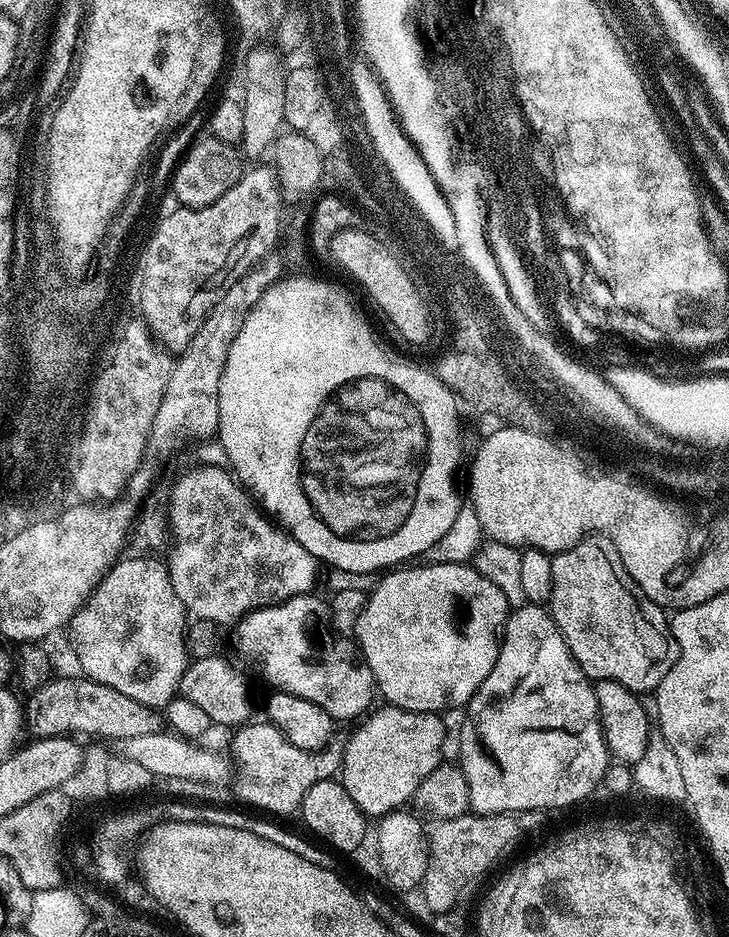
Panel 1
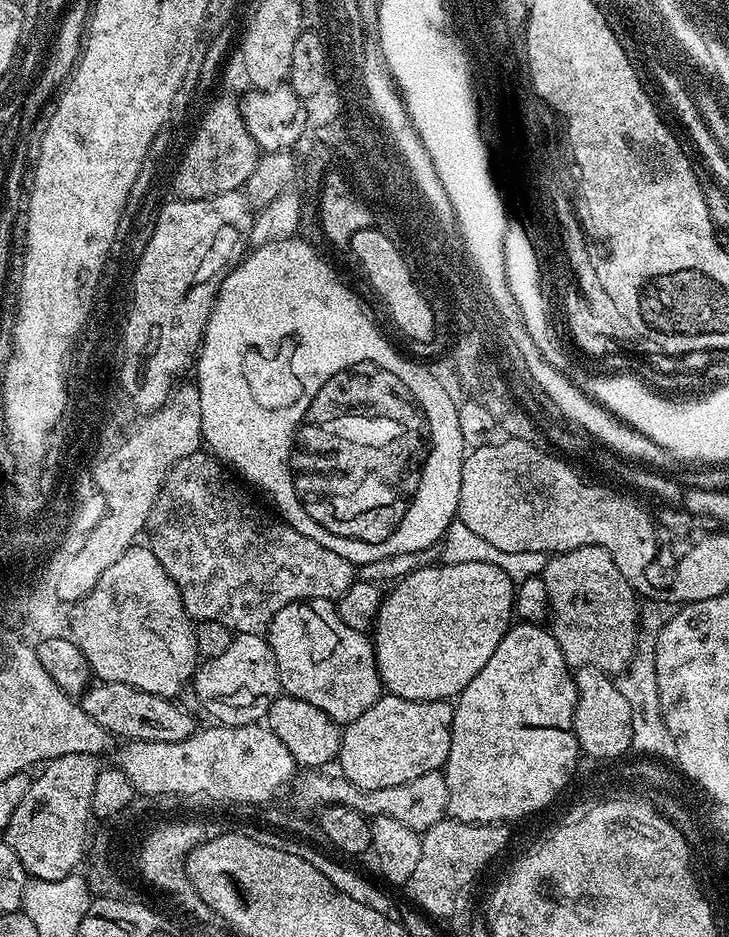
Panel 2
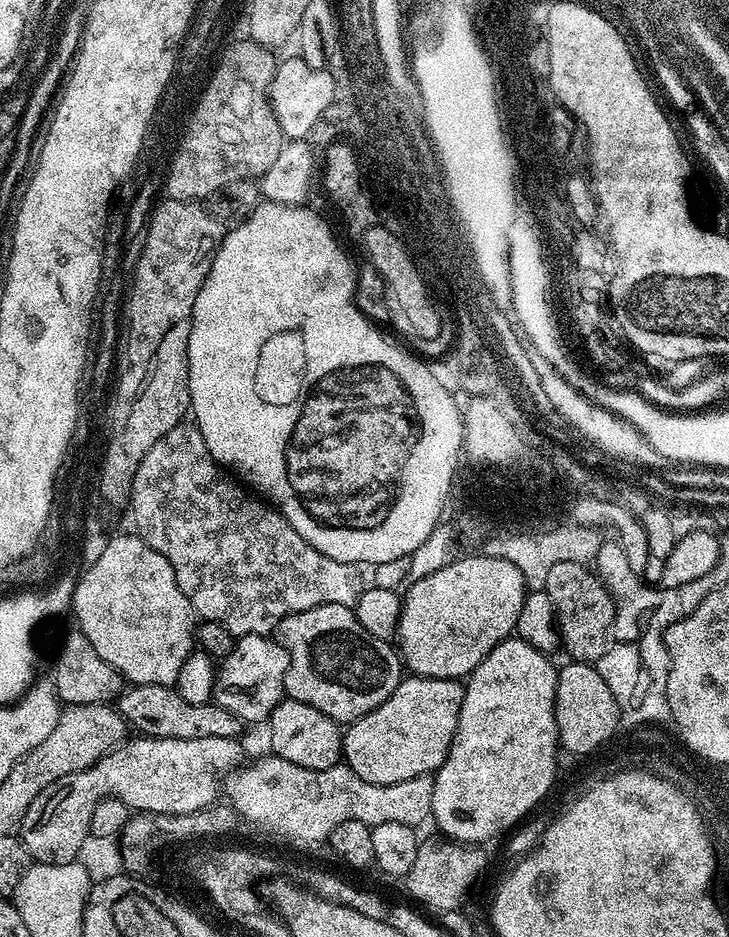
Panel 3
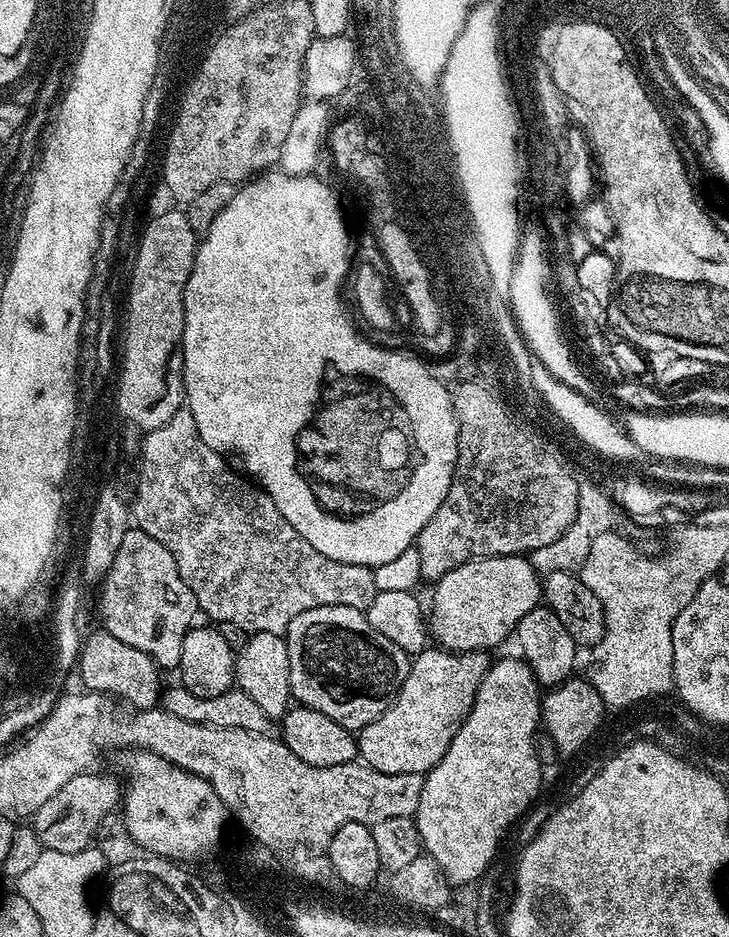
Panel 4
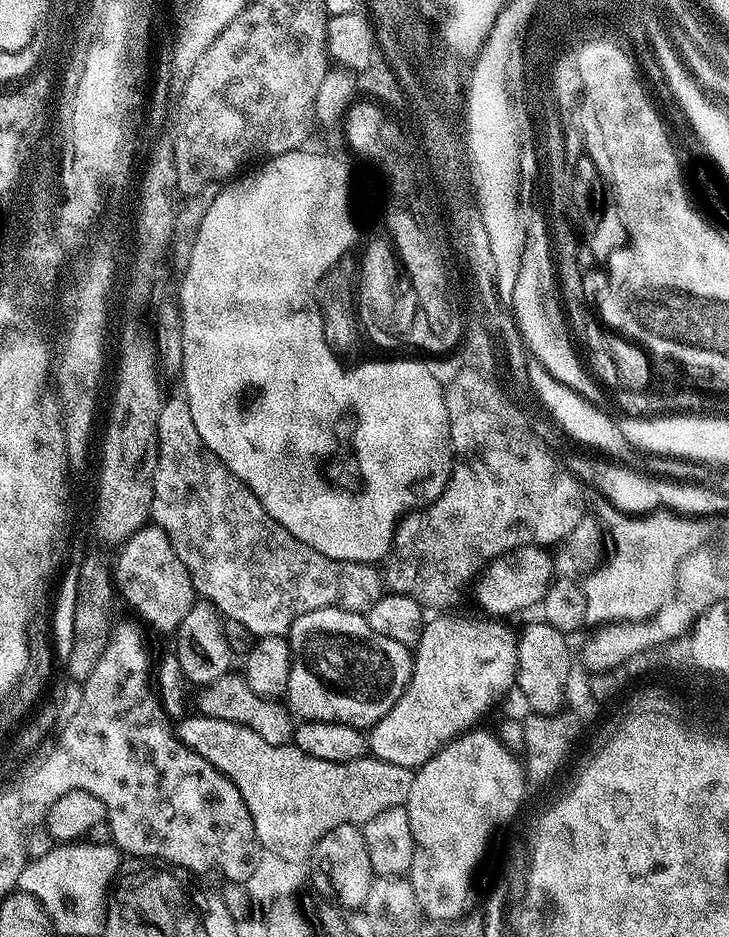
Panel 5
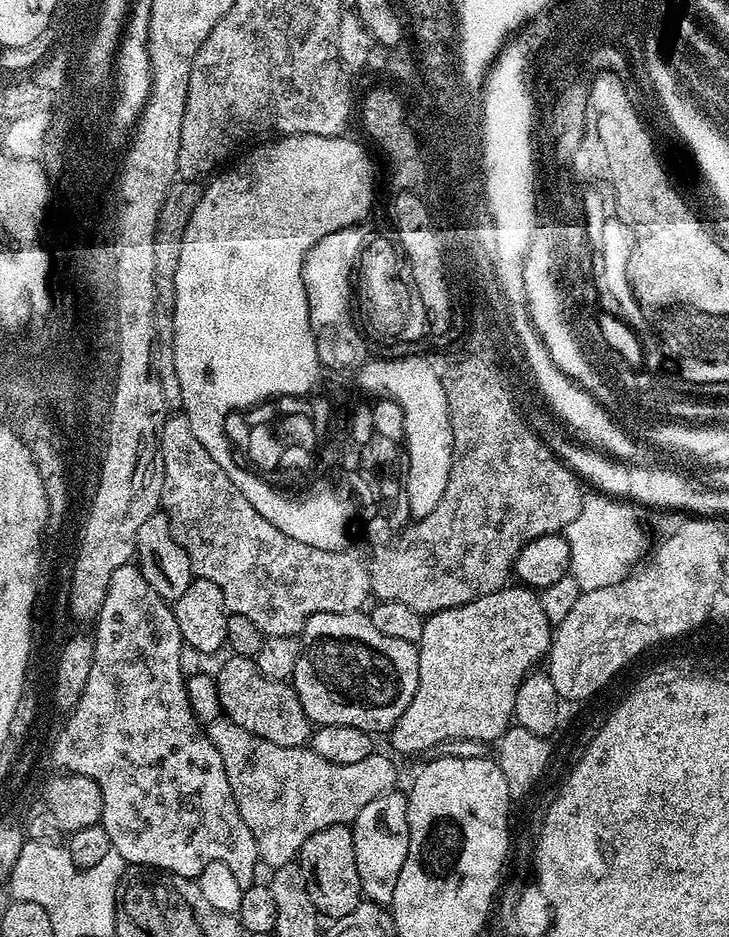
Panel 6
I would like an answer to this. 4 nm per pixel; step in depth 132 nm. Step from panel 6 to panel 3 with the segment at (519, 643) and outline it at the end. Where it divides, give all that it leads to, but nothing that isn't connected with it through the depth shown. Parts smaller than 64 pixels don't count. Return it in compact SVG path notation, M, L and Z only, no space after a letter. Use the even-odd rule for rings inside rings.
M405 675L386 702L343 729L343 763L358 778L375 784L406 782L406 778L435 773L454 744L463 701L464 684L460 680Z

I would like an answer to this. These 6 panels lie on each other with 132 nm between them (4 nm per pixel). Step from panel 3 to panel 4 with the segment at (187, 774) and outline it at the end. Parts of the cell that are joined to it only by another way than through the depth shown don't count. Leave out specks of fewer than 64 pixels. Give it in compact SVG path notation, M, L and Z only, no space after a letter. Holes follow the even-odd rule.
M96 771L79 772L74 778L70 778L70 782L66 782L66 786L62 786L62 790L58 790L58 794L54 794L54 798L50 798L50 802L42 802L42 806L31 817L30 825L37 832L37 836L45 849L58 850L62 854L74 854L82 851L83 848L87 848L93 843L92 835L99 830L100 823L115 808L117 811L122 800L121 781L115 775L113 775L114 777L103 776L102 773Z

